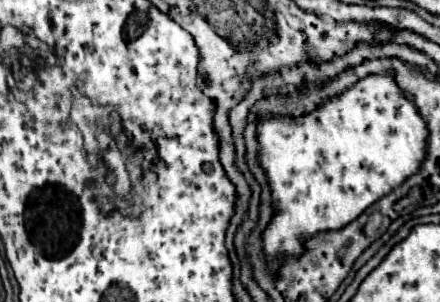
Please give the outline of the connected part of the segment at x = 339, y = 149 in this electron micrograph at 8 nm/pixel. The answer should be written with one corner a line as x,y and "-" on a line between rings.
370,75
358,81
350,91
340,97
326,101
320,109
306,117
284,119
270,117
258,125
258,147
260,163
272,179
272,199
280,203
276,219
264,231
264,251
300,251
300,235
314,235
316,231
340,229
356,219
374,201
396,189
408,175
420,169
420,159
424,159
424,119
416,115
416,107
400,95
392,75

